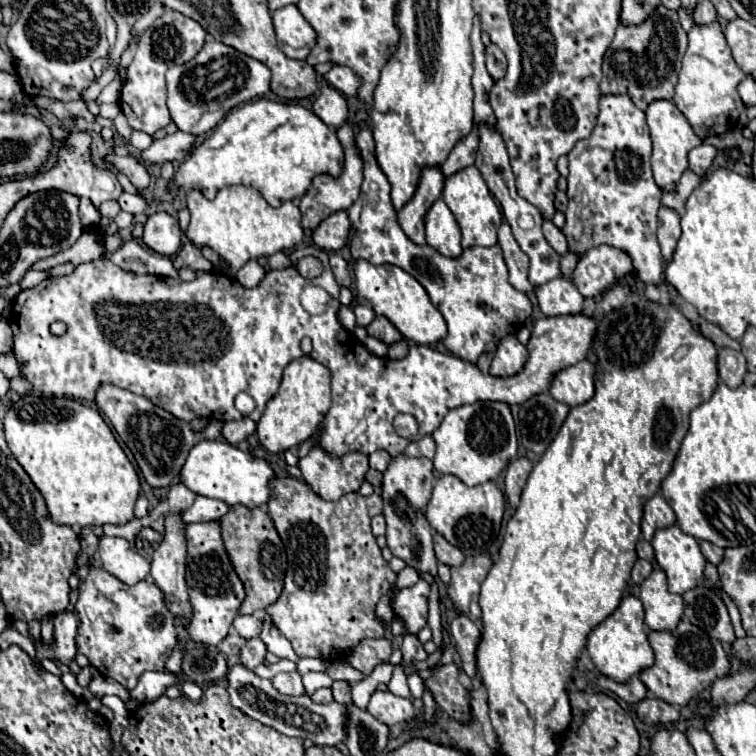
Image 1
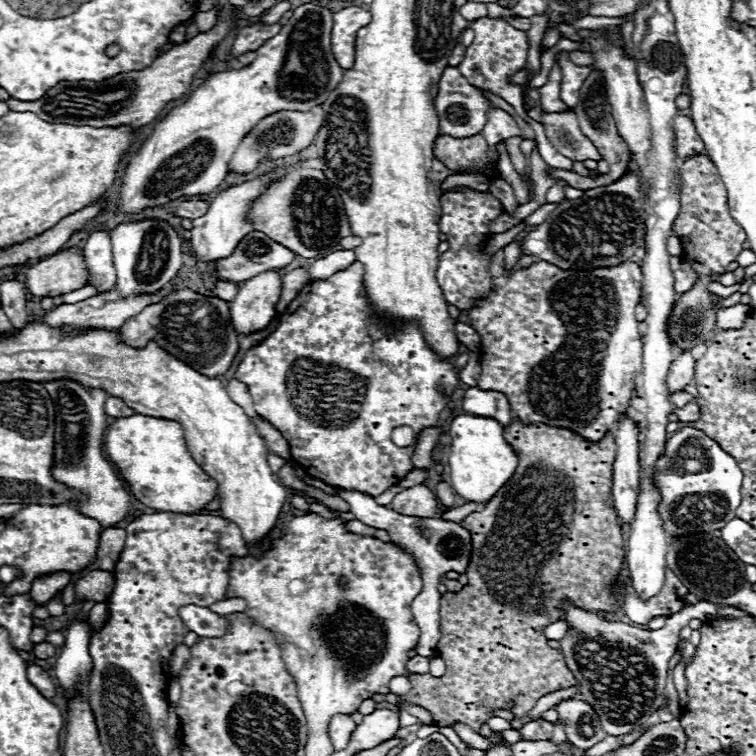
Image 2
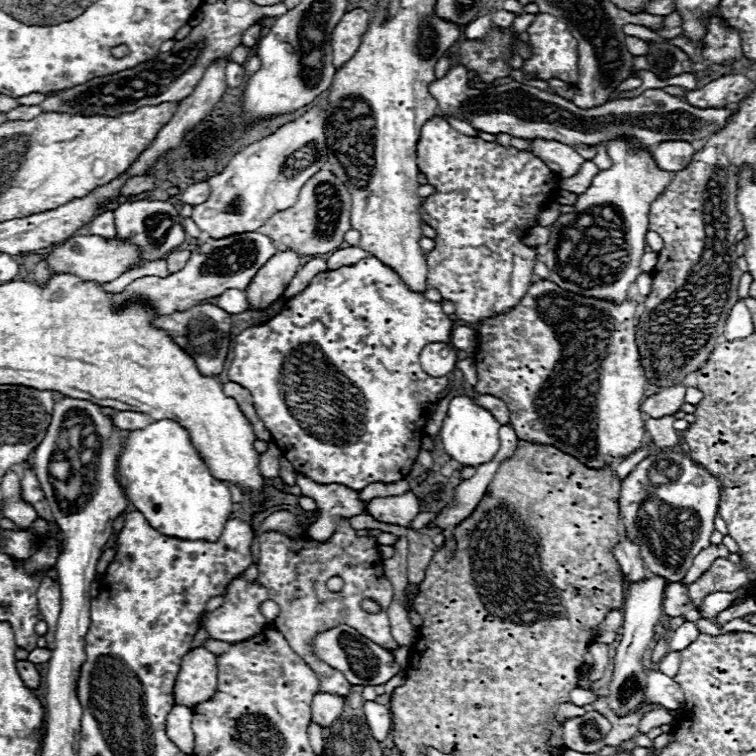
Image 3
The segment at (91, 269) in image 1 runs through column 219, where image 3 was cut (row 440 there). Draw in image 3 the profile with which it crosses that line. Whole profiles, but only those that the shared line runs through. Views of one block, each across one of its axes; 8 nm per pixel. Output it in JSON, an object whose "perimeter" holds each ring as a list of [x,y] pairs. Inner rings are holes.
{"perimeter":[[[364,258],[364,260],[356,262],[354,266],[344,266],[338,270],[328,270],[328,272],[316,274],[300,294],[296,294],[294,298],[290,298],[286,302],[286,306],[280,314],[276,314],[274,318],[270,318],[268,322],[264,322],[260,326],[250,326],[235,336],[231,341],[234,359],[228,369],[228,378],[252,394],[254,408],[256,408],[260,420],[264,422],[266,430],[270,432],[272,442],[282,450],[284,458],[294,466],[294,470],[298,474],[304,474],[320,484],[344,484],[352,490],[362,490],[364,486],[368,486],[372,482],[392,484],[392,482],[404,480],[406,474],[412,470],[416,456],[420,452],[422,430],[424,430],[426,422],[430,420],[434,406],[438,404],[438,400],[442,396],[442,390],[448,390],[448,386],[450,386],[450,380],[446,376],[434,378],[422,370],[420,360],[418,360],[420,352],[430,342],[450,342],[450,332],[452,332],[452,320],[448,318],[448,314],[442,312],[438,302],[424,298],[420,292],[412,292],[404,284],[404,280],[390,266],[382,264],[378,258]]]}

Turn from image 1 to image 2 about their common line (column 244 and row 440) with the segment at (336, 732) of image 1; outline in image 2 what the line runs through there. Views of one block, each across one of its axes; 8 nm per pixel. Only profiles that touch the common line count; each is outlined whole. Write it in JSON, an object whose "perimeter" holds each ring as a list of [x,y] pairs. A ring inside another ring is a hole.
{"perimeter":[[[686,426],[670,436],[666,442],[666,454],[658,460],[656,468],[656,486],[664,498],[660,514],[668,536],[720,530],[734,518],[734,512],[742,502],[742,472],[738,462],[702,430]]]}

